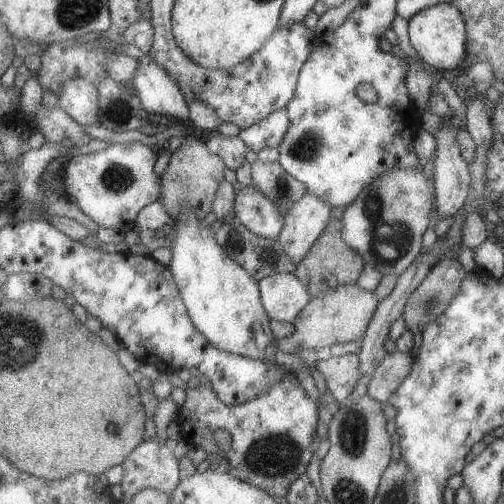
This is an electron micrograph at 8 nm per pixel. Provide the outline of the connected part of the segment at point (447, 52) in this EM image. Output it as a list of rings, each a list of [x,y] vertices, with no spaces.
[[[440,3],[416,13],[409,20],[409,40],[419,58],[436,71],[467,66],[467,28],[463,14],[452,3]]]

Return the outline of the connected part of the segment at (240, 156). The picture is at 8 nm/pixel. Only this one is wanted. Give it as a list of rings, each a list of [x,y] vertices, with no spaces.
[[[218,131],[206,136],[206,144],[215,155],[218,155],[225,162],[225,165],[238,170],[246,162],[248,145],[238,137],[227,137]]]

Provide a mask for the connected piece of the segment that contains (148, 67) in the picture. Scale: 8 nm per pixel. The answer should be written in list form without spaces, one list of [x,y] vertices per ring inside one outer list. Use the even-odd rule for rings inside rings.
[[[139,58],[138,70],[134,73],[134,78],[131,80],[136,93],[141,98],[142,106],[149,113],[164,114],[164,116],[170,116],[172,120],[180,123],[186,123],[186,120],[190,118],[189,104],[184,98],[182,91],[178,88],[178,85],[168,76],[165,68],[158,66],[150,58]]]

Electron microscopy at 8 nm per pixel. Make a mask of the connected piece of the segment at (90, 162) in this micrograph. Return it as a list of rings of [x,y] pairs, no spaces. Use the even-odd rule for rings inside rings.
[[[112,143],[106,149],[90,154],[78,154],[77,151],[64,159],[64,197],[75,202],[84,214],[90,216],[99,228],[113,228],[120,233],[126,233],[136,228],[138,213],[146,205],[158,201],[161,194],[161,176],[155,171],[157,161],[156,152],[146,143]]]

